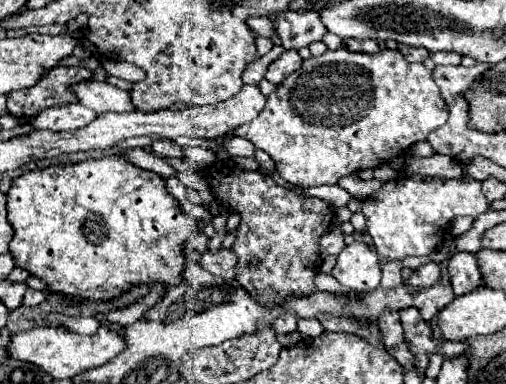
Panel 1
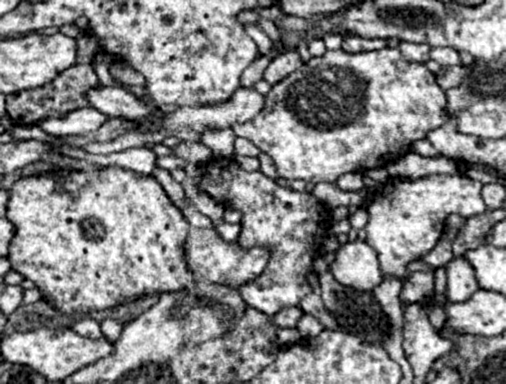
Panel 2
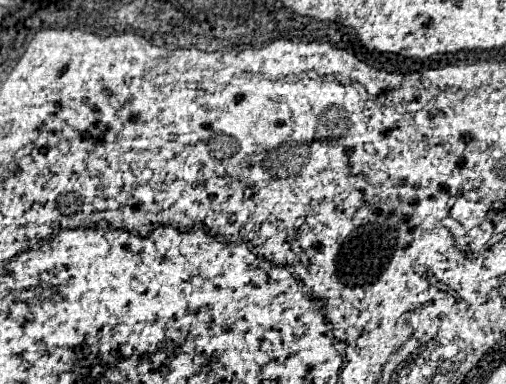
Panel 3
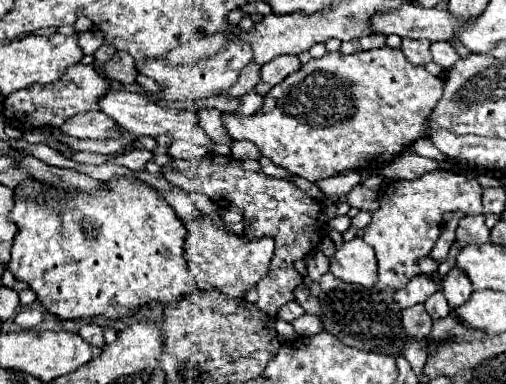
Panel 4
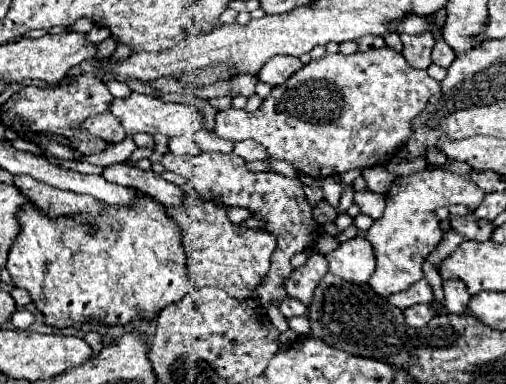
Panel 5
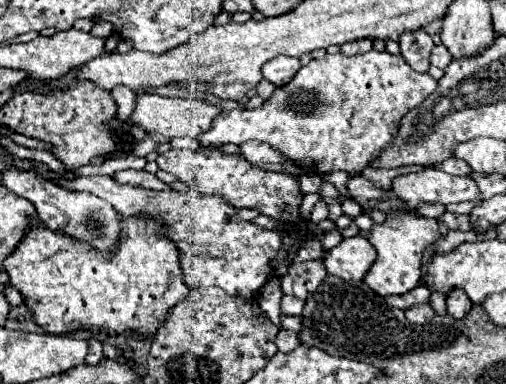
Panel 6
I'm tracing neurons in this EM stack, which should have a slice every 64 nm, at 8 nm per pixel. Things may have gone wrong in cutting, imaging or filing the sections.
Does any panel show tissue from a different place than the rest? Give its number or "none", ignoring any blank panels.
3

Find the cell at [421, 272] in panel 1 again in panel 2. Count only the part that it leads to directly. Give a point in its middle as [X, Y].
[420, 284]

